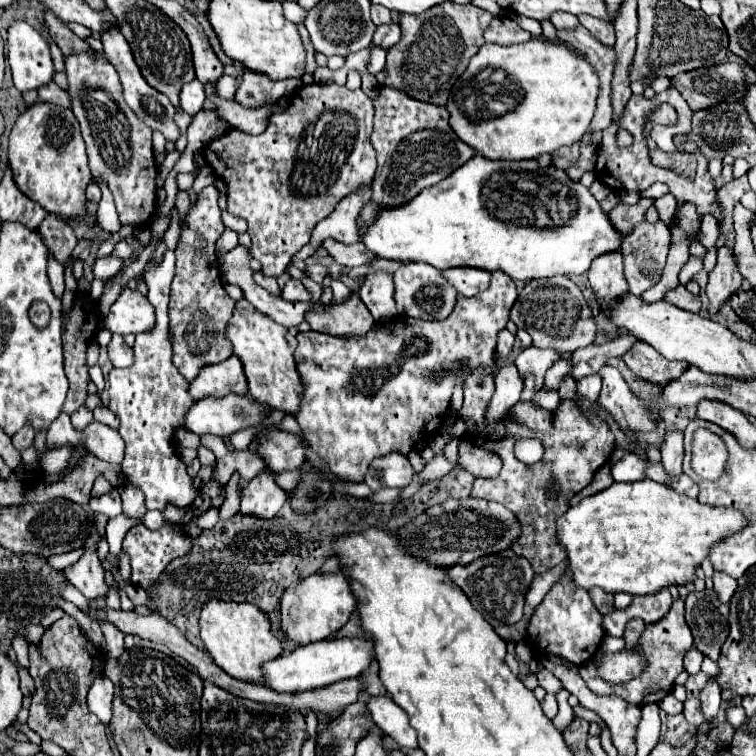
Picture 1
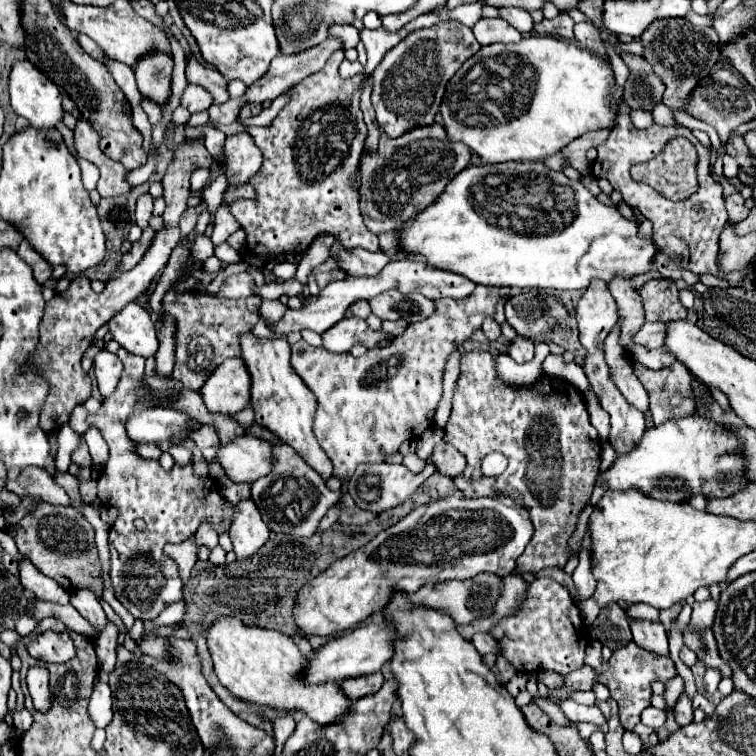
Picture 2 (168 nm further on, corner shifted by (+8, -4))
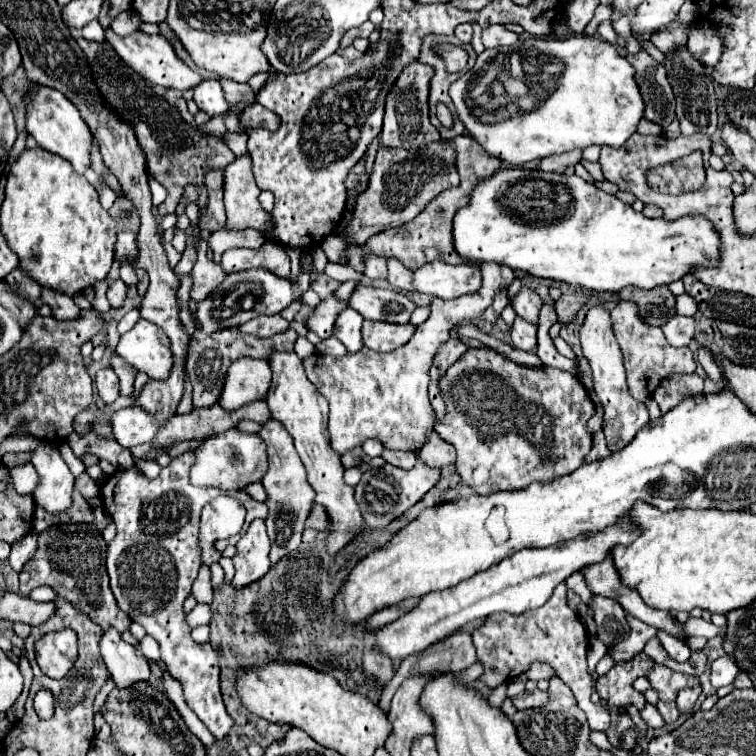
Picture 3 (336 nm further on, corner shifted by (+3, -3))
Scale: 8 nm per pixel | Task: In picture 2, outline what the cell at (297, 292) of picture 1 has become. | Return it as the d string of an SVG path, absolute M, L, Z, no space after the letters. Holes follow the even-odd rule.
M262 301L260 317L262 317L266 323L278 323L278 321L284 317L284 311L286 311L286 305L282 305L280 301L276 301L276 303Z

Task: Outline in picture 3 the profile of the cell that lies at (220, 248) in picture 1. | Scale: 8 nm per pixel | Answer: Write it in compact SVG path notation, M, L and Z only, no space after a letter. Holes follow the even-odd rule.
M241 154L237 156L227 168L225 168L225 212L227 212L227 224L225 224L225 230L245 230L245 228L255 228L255 230L265 230L265 236L267 232L271 230L271 214L267 214L259 202L257 202L257 196L259 196L259 186L255 184L255 178L253 178L253 160L249 158L249 154Z

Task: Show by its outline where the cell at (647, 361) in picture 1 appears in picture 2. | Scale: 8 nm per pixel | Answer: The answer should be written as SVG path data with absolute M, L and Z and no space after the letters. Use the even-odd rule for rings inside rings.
M674 363L664 371L634 367L634 373L650 395L650 413L654 423L696 411L696 401L692 397L692 373L682 363Z

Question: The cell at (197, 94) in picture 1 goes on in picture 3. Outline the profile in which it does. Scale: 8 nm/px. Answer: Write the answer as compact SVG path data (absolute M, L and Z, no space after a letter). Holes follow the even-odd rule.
M203 80L201 84L197 84L193 88L193 100L199 106L199 110L207 112L209 116L223 114L229 108L229 104L223 98L221 84L217 80Z

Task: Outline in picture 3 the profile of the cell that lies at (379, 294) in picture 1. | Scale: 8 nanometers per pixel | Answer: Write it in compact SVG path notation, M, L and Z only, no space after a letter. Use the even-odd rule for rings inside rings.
M345 308L333 328L333 336L337 336L349 352L359 352L363 342L361 342L361 324L365 318L361 318L361 314L357 314L357 310L353 308Z

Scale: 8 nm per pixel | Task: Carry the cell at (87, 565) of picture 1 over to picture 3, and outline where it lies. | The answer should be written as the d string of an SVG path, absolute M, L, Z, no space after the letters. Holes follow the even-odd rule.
M105 630L99 640L99 648L117 686L131 686L137 680L149 682L151 670L147 658L139 654L131 644L125 644L117 630Z

